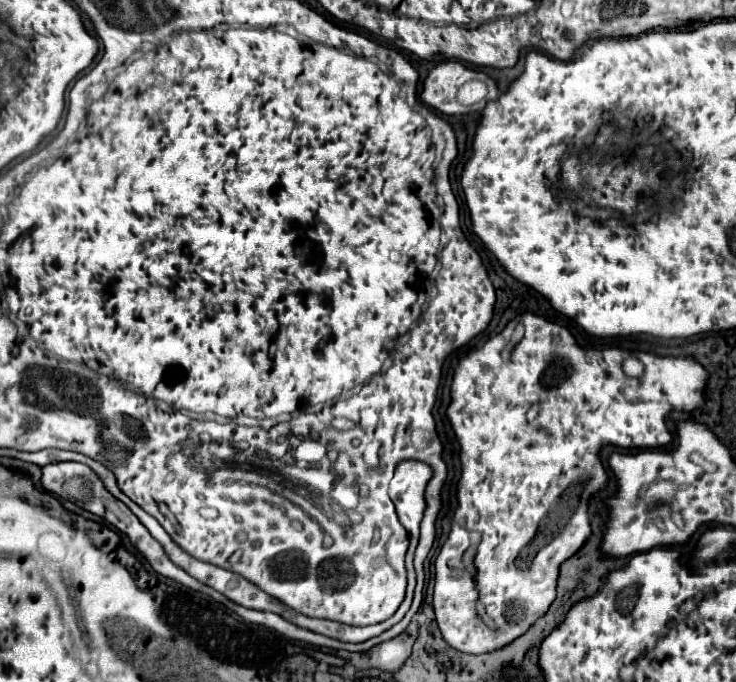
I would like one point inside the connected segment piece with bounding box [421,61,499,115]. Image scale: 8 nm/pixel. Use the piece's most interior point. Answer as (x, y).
(439, 90)

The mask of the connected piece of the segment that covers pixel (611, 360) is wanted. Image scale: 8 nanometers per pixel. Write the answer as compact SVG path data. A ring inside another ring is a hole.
M523 313L511 319L501 333L491 337L483 347L469 351L461 357L453 381L451 381L451 403L445 411L453 433L459 441L459 459L461 459L461 479L457 485L457 509L451 519L451 533L443 543L437 559L435 559L435 593L433 593L433 609L435 619L441 629L443 639L457 651L463 653L489 653L495 649L505 647L519 635L523 635L537 617L541 617L547 607L556 598L557 577L559 567L563 561L573 557L591 535L591 497L599 493L607 483L607 471L601 461L601 449L605 445L623 447L623 449L651 449L651 447L665 447L673 441L669 431L669 415L673 411L691 413L705 405L705 385L707 385L707 369L695 361L695 357L661 357L649 351L627 351L619 347L609 349L583 349L571 331L563 325L551 323L535 313ZM517 325L523 327L523 337L519 343L513 343L513 333ZM627 355L635 355L643 361L645 373L639 379L631 379L621 371L621 363Z

